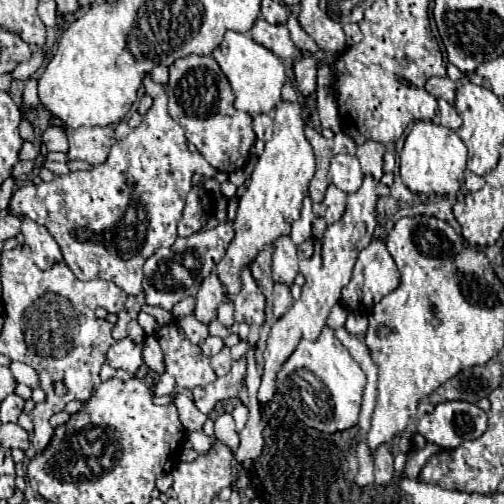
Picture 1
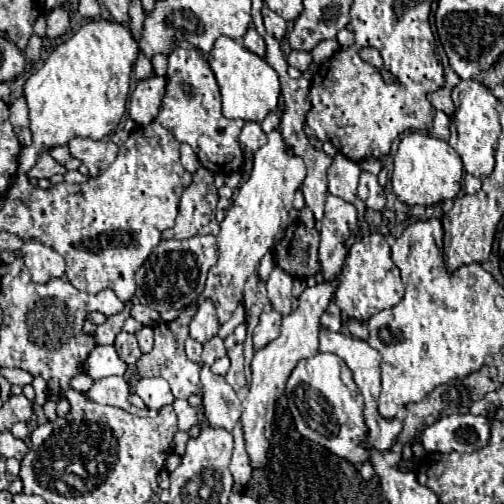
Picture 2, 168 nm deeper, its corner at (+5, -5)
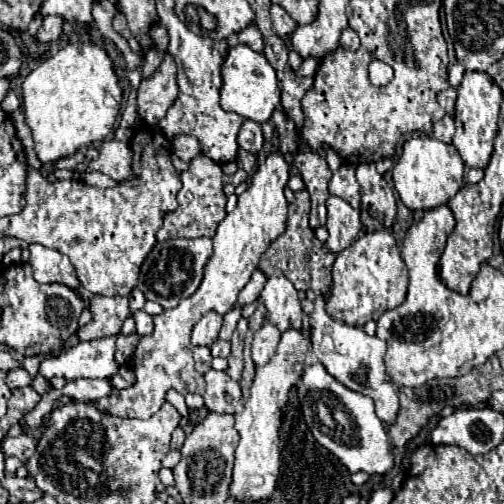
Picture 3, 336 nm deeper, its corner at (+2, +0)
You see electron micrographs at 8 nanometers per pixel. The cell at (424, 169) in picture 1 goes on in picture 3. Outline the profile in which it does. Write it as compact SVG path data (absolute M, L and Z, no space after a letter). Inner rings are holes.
M420 134L404 142L402 154L392 170L392 178L394 178L394 188L400 200L410 210L430 210L430 208L446 204L462 188L464 162L452 144Z

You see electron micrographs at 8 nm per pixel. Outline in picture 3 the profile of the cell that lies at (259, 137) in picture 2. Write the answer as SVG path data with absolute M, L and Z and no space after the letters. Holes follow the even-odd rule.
M244 120L240 132L238 132L238 144L242 150L258 154L264 146L264 136L260 130L260 124L254 120Z

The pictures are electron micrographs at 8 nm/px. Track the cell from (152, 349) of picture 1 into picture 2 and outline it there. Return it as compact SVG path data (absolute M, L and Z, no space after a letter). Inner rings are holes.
M141 327L137 333L135 333L135 337L137 337L137 341L139 341L139 347L141 347L141 351L145 353L145 351L151 351L151 347L153 347L153 329L151 327Z

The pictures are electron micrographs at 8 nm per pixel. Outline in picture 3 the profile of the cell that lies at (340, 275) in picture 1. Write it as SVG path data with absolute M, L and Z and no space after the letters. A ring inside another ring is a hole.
M288 328L282 334L276 354L262 368L256 368L254 384L250 388L250 396L244 404L242 414L236 414L234 428L240 434L240 442L236 448L234 476L230 484L230 496L240 500L264 500L276 488L276 478L280 474L280 424L282 424L282 408L288 400L290 388L300 380L306 354L310 350L310 330Z

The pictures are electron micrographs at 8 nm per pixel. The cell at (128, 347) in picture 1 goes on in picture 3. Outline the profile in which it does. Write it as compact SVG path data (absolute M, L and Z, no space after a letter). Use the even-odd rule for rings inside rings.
M108 336L102 340L80 342L64 350L58 358L46 358L40 364L40 374L50 380L54 376L62 376L68 380L76 378L110 378L118 372L118 362L114 358L114 342L116 336Z

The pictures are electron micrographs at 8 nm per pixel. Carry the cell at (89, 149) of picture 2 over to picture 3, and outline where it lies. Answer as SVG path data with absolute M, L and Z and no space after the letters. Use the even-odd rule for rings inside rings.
M104 140L96 146L96 150L98 150L98 158L88 164L90 170L98 170L118 182L132 176L130 144L118 140Z

